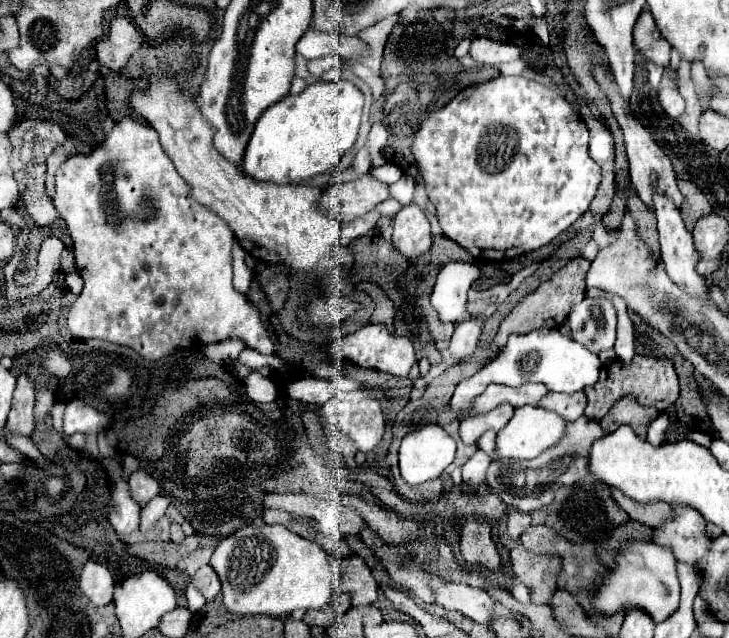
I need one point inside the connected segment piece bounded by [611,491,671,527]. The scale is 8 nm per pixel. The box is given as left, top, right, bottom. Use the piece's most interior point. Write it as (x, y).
(651, 514)

